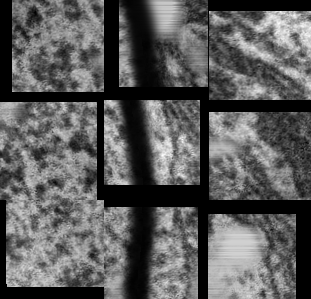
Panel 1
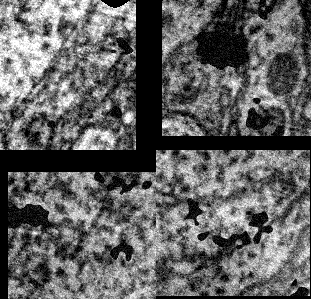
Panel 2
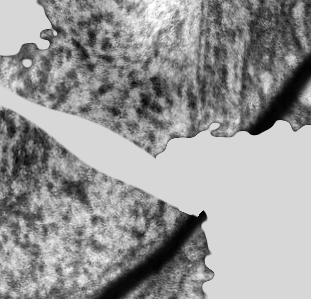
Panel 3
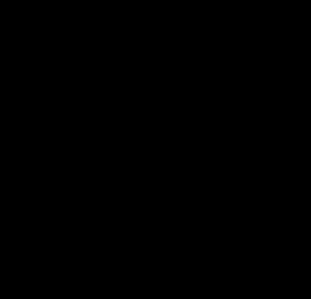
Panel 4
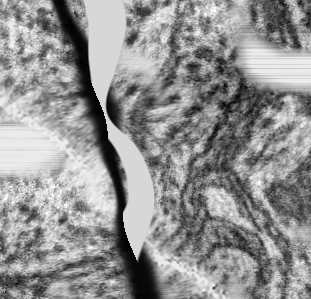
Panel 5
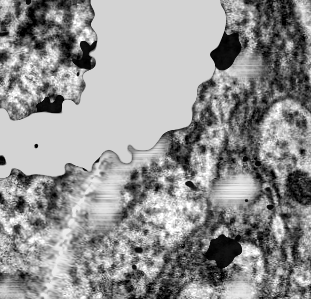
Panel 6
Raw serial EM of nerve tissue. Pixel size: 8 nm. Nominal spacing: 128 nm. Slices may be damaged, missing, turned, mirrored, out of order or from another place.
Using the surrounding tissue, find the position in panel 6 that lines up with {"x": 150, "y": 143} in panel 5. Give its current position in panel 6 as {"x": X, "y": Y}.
{"x": 176, "y": 136}

